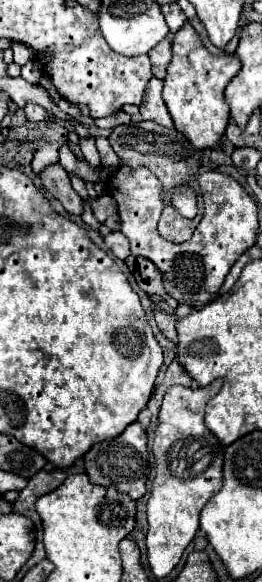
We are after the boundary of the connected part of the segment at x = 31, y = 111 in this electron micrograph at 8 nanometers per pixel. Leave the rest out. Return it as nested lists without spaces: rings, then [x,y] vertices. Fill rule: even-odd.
[[[28,105],[28,107],[24,107],[24,113],[26,113],[26,119],[28,121],[34,121],[34,123],[38,123],[38,121],[48,121],[50,119],[50,115],[46,113],[46,109],[44,107],[40,107],[40,105]]]

